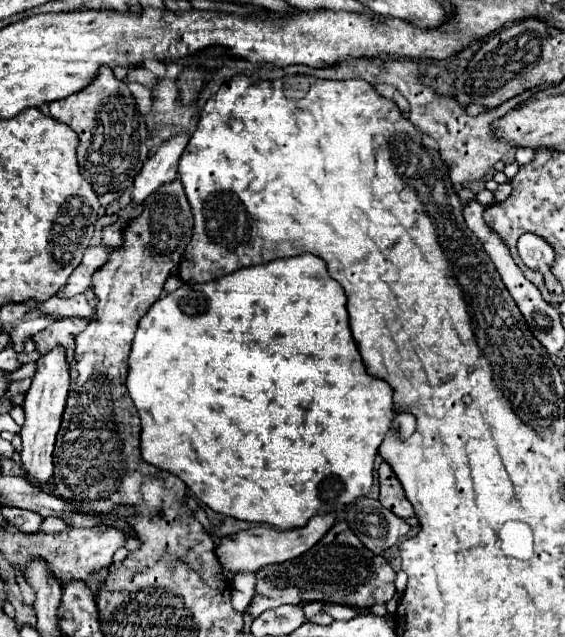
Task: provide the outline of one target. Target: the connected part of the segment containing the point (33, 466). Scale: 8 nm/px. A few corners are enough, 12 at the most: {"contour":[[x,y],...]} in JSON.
{"contour":[[62,347],[38,361],[24,397],[22,463],[52,477],[52,453],[70,389]]}

